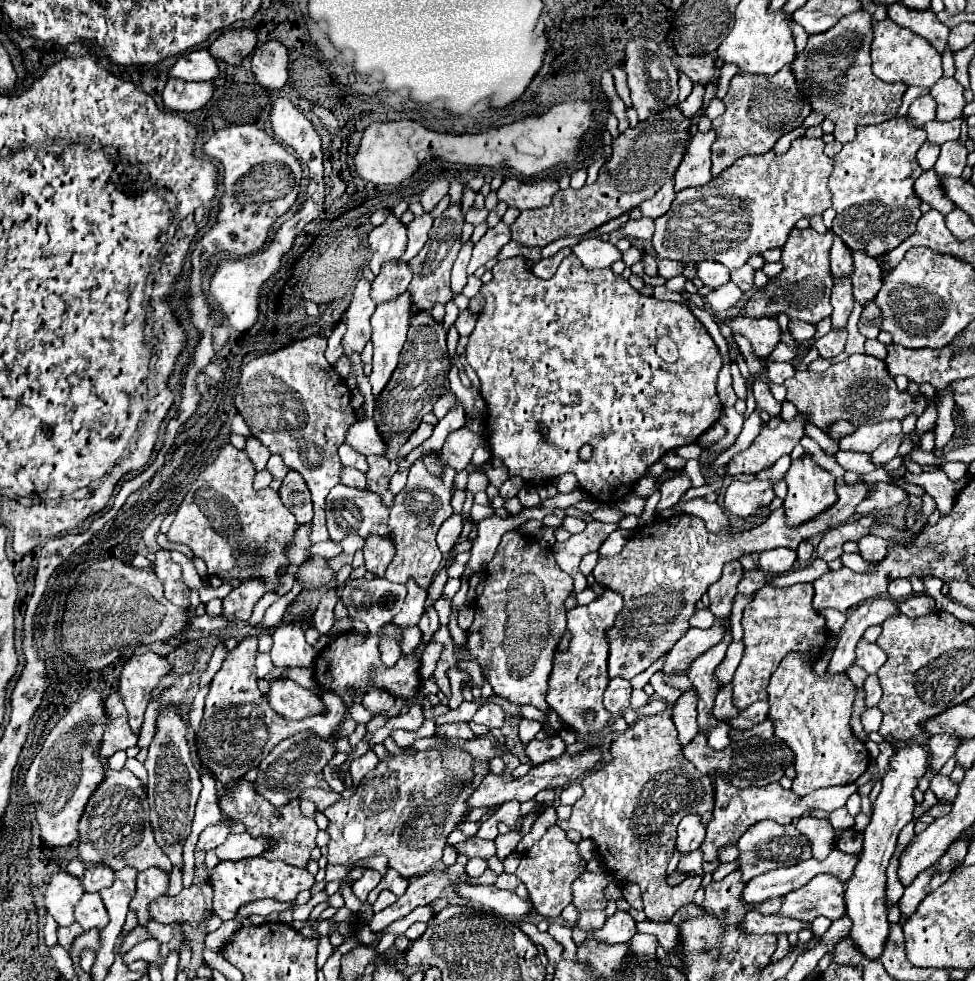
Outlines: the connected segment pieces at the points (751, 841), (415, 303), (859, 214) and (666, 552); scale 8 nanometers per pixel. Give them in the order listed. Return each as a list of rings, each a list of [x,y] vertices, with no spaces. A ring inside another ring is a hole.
[[[758,821],[758,825],[752,825],[740,839],[738,839],[738,849],[740,849],[740,871],[742,879],[748,883],[750,879],[768,873],[772,869],[780,869],[786,865],[796,865],[800,861],[806,861],[812,857],[812,847],[810,841],[790,823],[790,825],[778,825],[774,821]]]
[[[452,205],[444,211],[444,215],[440,217],[440,223],[436,221],[432,231],[430,231],[430,239],[426,241],[426,245],[422,247],[422,251],[410,259],[410,269],[414,273],[412,283],[408,285],[408,293],[410,293],[410,303],[412,303],[412,311],[430,311],[436,303],[446,305],[452,299],[452,291],[450,291],[450,271],[452,265],[456,261],[456,255],[462,247],[460,243],[460,233],[462,233],[462,225],[464,225],[464,217],[462,217],[462,209],[458,205]]]
[[[906,117],[890,119],[882,125],[858,127],[854,141],[846,143],[842,151],[834,157],[834,169],[828,179],[828,187],[832,191],[832,207],[836,211],[832,231],[842,239],[842,243],[850,251],[864,251],[866,255],[878,259],[880,255],[898,247],[906,237],[916,231],[916,223],[920,219],[920,199],[914,193],[914,181],[924,173],[916,161],[916,153],[926,141],[926,131],[910,129],[906,125]]]
[[[840,485],[838,487],[838,503],[834,503],[834,509],[822,513],[818,521],[810,521],[810,525],[802,525],[802,529],[786,529],[786,517],[782,513],[782,507],[776,509],[762,525],[758,525],[752,531],[738,531],[734,527],[728,527],[720,533],[710,533],[700,517],[694,515],[676,515],[670,519],[656,519],[648,525],[636,527],[632,531],[632,537],[628,539],[626,547],[614,555],[614,557],[600,557],[598,565],[594,567],[594,577],[600,585],[616,591],[624,599],[624,607],[618,613],[614,625],[606,631],[608,645],[610,645],[610,655],[608,655],[608,673],[610,677],[624,677],[632,679],[634,675],[646,671],[656,659],[666,655],[674,643],[688,631],[690,623],[688,619],[694,615],[696,603],[700,597],[708,591],[712,583],[720,579],[722,567],[730,561],[736,561],[744,555],[750,555],[754,551],[764,551],[764,549],[774,549],[774,547],[788,547],[788,549],[798,549],[798,545],[818,533],[824,533],[838,523],[844,523],[856,509],[860,501],[864,501],[870,495],[872,485]]]

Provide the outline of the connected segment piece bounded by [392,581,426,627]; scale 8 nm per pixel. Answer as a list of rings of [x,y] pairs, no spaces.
[[[410,581],[410,585],[406,585],[408,589],[408,595],[406,595],[406,601],[404,601],[404,607],[402,611],[392,619],[392,623],[396,627],[412,627],[420,621],[422,613],[424,613],[424,601],[426,601],[426,591],[424,589],[418,589],[414,585],[414,581]]]

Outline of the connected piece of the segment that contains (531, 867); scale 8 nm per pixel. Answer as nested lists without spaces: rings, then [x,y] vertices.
[[[550,827],[544,837],[532,845],[532,849],[522,857],[522,863],[516,871],[518,879],[528,887],[534,909],[544,917],[558,917],[566,905],[572,903],[572,883],[586,871],[586,861],[580,857],[576,843],[566,839],[566,833],[560,827]]]

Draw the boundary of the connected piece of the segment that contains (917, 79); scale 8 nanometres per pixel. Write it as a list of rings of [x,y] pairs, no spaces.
[[[872,19],[874,37],[870,43],[870,57],[872,57],[872,73],[886,81],[886,83],[904,83],[904,85],[920,85],[930,87],[942,77],[942,65],[938,51],[920,35],[912,33],[906,27],[896,25],[892,19],[876,21]]]

